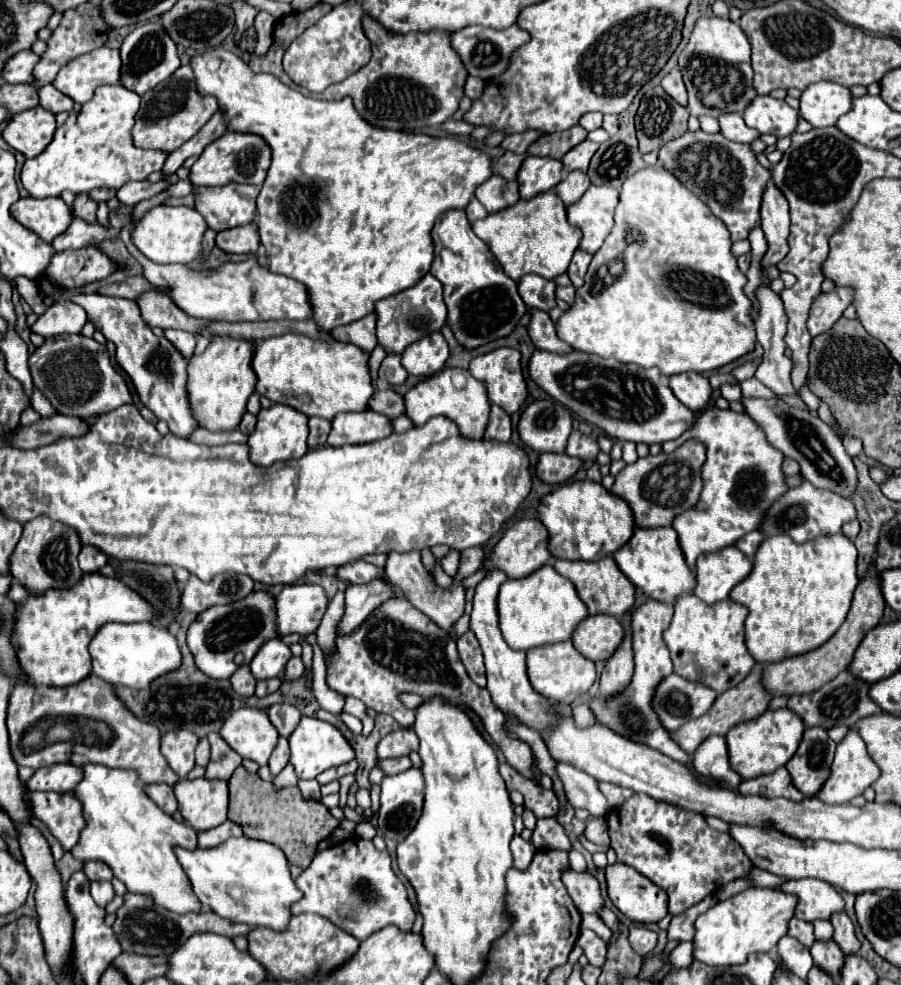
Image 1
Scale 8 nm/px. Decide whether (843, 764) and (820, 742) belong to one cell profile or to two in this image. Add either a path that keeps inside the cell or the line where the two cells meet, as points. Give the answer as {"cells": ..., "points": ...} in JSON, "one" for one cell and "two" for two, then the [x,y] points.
{"cells":"two","points":[[817,797],[825,782],[831,777],[831,766],[835,757],[836,743]]}

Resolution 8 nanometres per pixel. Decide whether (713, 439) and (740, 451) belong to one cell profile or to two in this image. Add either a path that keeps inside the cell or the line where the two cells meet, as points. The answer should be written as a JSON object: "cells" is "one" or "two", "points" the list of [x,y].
{"cells":"one","points":[[742,439]]}

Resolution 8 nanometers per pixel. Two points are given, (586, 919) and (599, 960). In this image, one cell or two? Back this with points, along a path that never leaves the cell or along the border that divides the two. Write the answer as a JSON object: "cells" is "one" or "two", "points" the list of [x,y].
{"cells":"two","points":[[580,929],[592,930],[593,932],[595,932],[595,934],[597,934],[597,936],[600,936],[603,940],[608,941]]}

